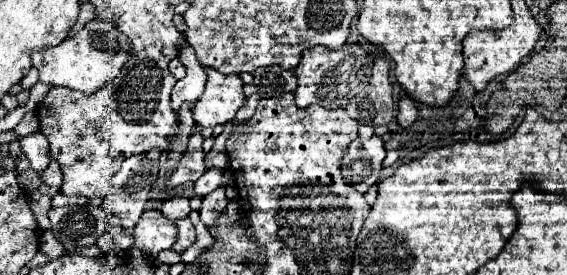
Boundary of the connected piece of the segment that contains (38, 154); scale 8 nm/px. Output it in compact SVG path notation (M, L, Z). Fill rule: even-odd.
M33 132L29 136L23 136L19 140L19 144L21 144L21 150L29 158L31 168L35 172L41 172L43 168L47 168L47 164L51 162L49 142L47 142L47 138L41 132Z

